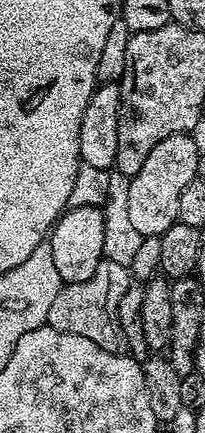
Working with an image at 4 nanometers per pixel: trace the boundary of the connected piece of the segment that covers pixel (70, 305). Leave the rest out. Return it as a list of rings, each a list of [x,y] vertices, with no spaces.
[[[106,260],[99,262],[97,272],[93,272],[89,280],[81,280],[81,284],[64,284],[61,292],[57,292],[49,308],[47,325],[61,332],[73,332],[73,336],[85,336],[85,340],[93,340],[93,344],[105,348],[105,352],[127,354],[127,341],[117,320],[117,304],[121,304],[121,296],[125,296],[132,282],[128,267]]]

